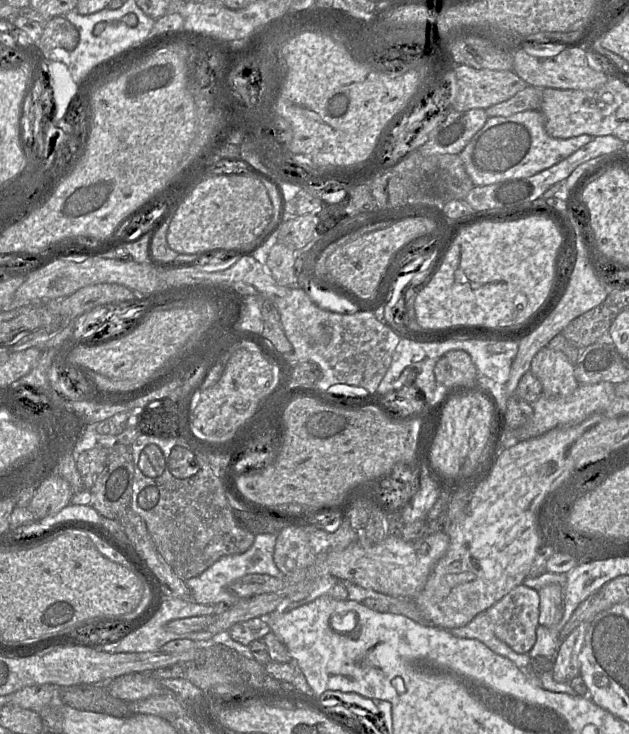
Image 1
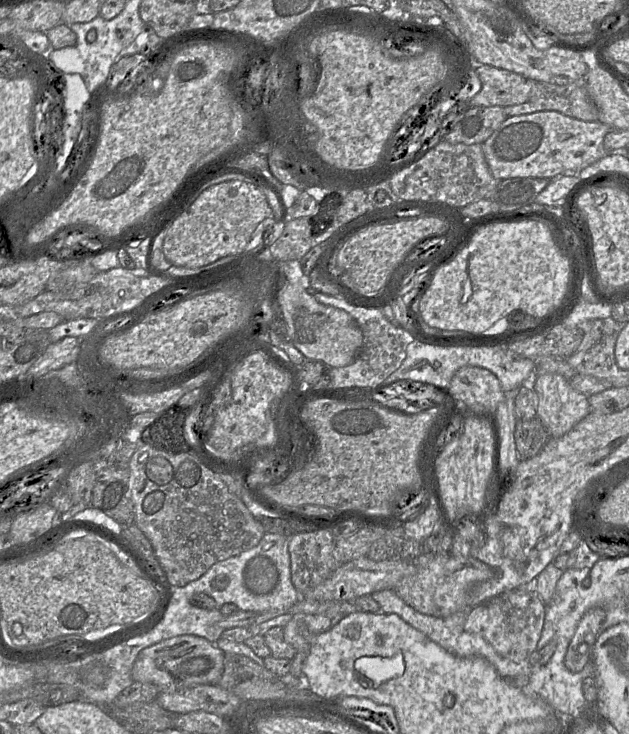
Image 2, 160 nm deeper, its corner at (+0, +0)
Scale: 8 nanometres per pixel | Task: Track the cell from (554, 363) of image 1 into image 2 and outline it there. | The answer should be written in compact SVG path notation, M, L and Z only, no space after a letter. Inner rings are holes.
M557 373L535 375L537 417L550 438L569 432L591 412L588 397L576 391L570 381Z

